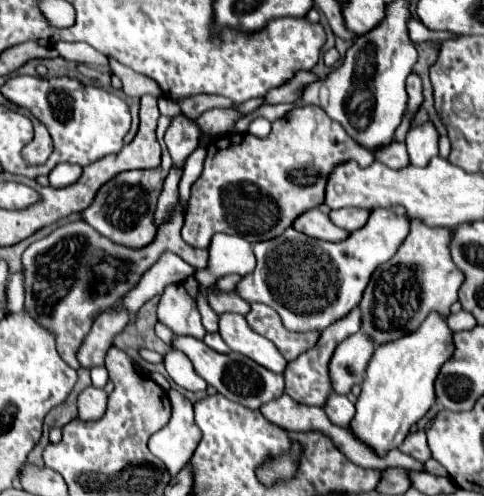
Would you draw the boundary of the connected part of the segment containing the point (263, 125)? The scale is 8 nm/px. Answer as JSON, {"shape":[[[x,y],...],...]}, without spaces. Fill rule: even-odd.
{"shape":[[[264,117],[252,119],[248,125],[248,133],[256,135],[256,137],[266,137],[266,133],[270,133],[270,121]]]}

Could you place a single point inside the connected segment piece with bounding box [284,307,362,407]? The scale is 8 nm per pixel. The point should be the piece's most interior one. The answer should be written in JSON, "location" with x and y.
{"location":[307,379]}

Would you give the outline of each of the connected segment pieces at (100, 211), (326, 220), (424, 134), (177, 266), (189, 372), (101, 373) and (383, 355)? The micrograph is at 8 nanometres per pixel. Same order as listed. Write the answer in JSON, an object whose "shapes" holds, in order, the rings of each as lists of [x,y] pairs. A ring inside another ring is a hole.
{"shapes":[[[[160,117],[158,119],[158,141],[162,145],[162,163],[156,169],[144,169],[144,171],[124,171],[116,175],[108,185],[100,189],[96,195],[96,201],[82,211],[82,219],[94,225],[96,231],[100,231],[104,237],[110,241],[130,247],[130,249],[142,249],[150,245],[156,237],[156,227],[154,227],[154,209],[156,209],[156,199],[162,191],[162,183],[170,171],[170,157],[168,149],[164,145],[164,133],[170,127],[170,117]]],[[[310,209],[308,213],[302,213],[294,221],[294,229],[322,241],[344,241],[350,233],[342,227],[336,227],[328,215],[324,215],[320,209]]],[[[426,121],[418,127],[412,127],[406,135],[406,147],[412,165],[422,167],[428,165],[432,157],[438,155],[438,131],[432,121]]],[[[166,251],[144,273],[144,277],[140,279],[140,285],[136,285],[124,297],[124,305],[128,307],[130,313],[136,313],[148,301],[148,297],[160,295],[164,291],[164,287],[170,283],[184,283],[184,279],[190,275],[194,275],[194,269],[184,259],[176,257],[176,253]]],[[[172,349],[166,357],[164,357],[164,365],[168,375],[172,377],[172,381],[186,389],[186,391],[204,391],[208,385],[206,381],[194,371],[192,363],[188,361],[188,357],[184,357],[180,351]]],[[[92,367],[90,377],[92,377],[94,387],[104,387],[108,381],[108,371],[106,371],[106,367]]],[[[430,313],[424,323],[406,337],[380,345],[368,365],[368,375],[362,383],[362,393],[356,401],[356,417],[352,419],[352,433],[362,437],[378,453],[388,453],[400,447],[410,427],[420,421],[436,401],[434,381],[440,367],[452,357],[454,339],[440,313]]]]}

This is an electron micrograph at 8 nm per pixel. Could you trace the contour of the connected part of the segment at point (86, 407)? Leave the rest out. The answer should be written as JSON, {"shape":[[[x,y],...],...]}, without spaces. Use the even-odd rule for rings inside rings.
{"shape":[[[84,389],[78,397],[78,417],[80,419],[100,419],[106,409],[104,389]]]}

